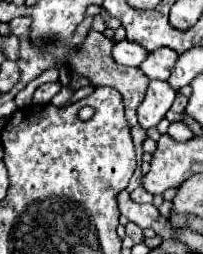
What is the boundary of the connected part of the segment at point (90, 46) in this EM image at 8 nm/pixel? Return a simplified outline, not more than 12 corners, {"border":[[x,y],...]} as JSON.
{"border":[[92,29],[70,69],[124,99],[130,127],[150,79],[112,57],[114,41]]}

